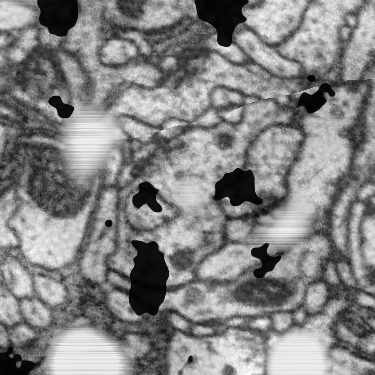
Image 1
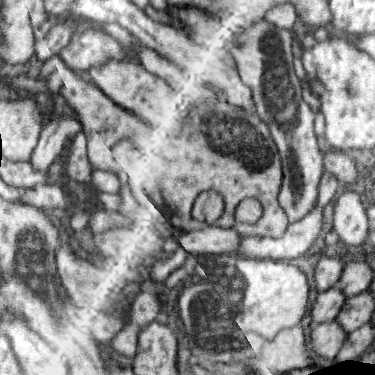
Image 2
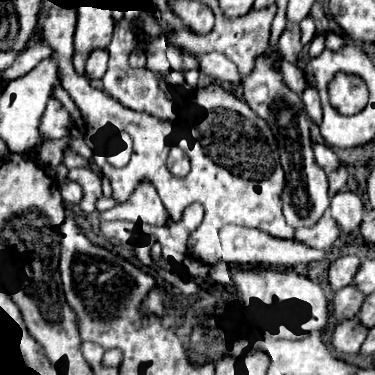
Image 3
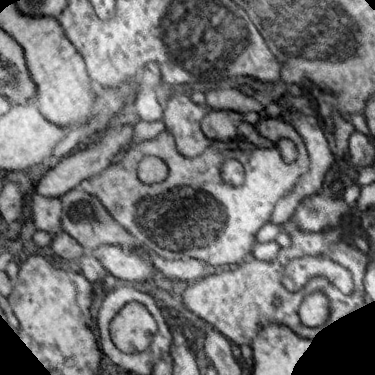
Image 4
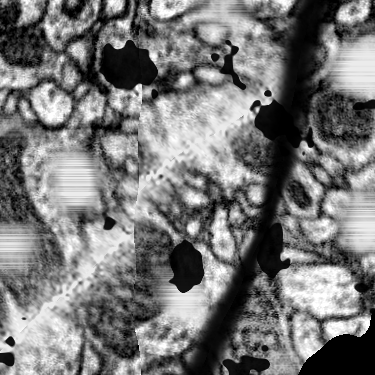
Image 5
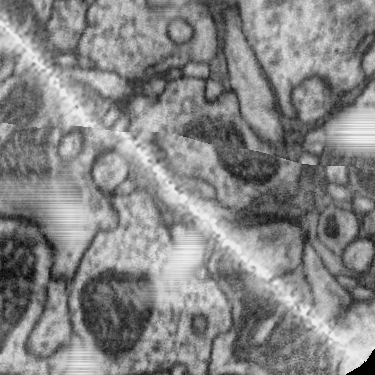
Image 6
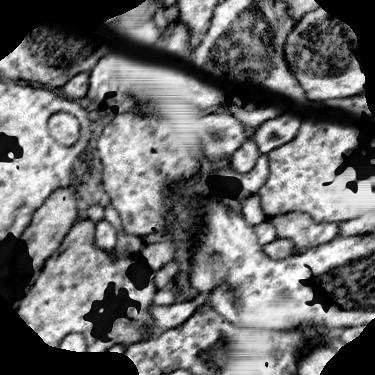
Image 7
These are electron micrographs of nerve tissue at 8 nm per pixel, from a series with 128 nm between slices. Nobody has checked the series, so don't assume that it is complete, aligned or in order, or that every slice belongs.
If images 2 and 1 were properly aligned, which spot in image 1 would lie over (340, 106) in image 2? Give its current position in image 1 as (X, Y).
(216, 350)

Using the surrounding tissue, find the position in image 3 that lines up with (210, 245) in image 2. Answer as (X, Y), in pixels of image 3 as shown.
(219, 276)

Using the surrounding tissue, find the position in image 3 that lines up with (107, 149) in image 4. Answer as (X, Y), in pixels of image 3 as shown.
(246, 244)

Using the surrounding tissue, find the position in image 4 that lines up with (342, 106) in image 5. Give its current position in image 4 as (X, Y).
(77, 314)

